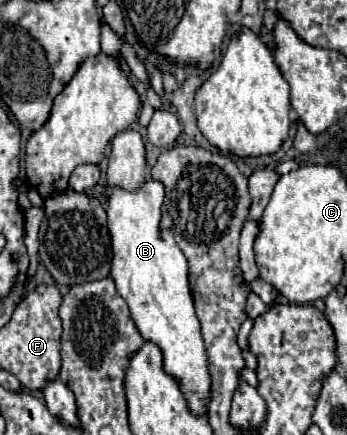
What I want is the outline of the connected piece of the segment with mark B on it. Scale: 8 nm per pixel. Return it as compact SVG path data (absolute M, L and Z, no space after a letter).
M146 175L144 183L136 191L126 191L122 187L112 187L108 197L108 229L112 239L112 269L110 277L116 283L116 291L126 299L132 319L146 341L156 343L164 353L164 369L172 377L180 381L180 387L188 399L188 407L192 413L204 413L210 401L210 373L206 363L206 349L200 335L200 321L196 317L192 305L192 293L188 283L188 261L178 249L172 231L160 229L162 217L162 203L164 203L164 185Z

